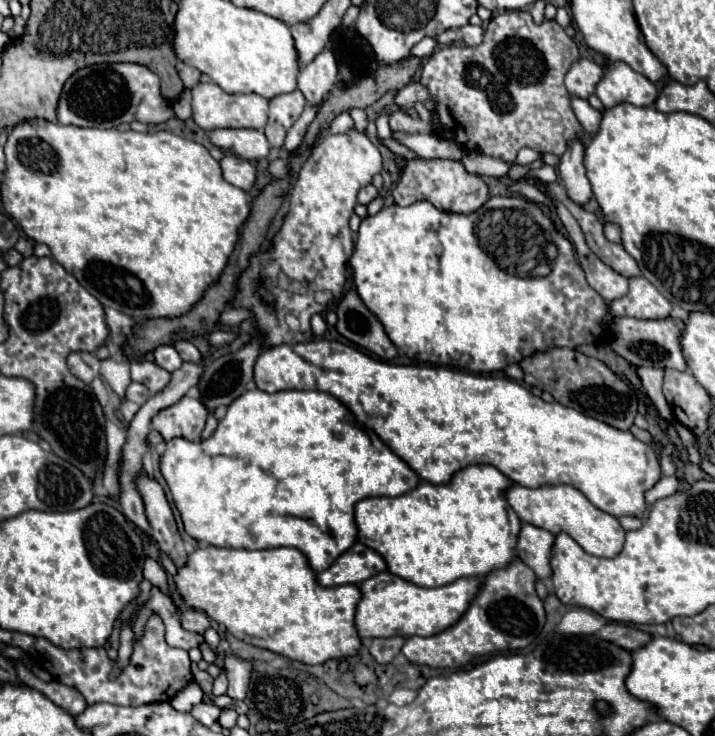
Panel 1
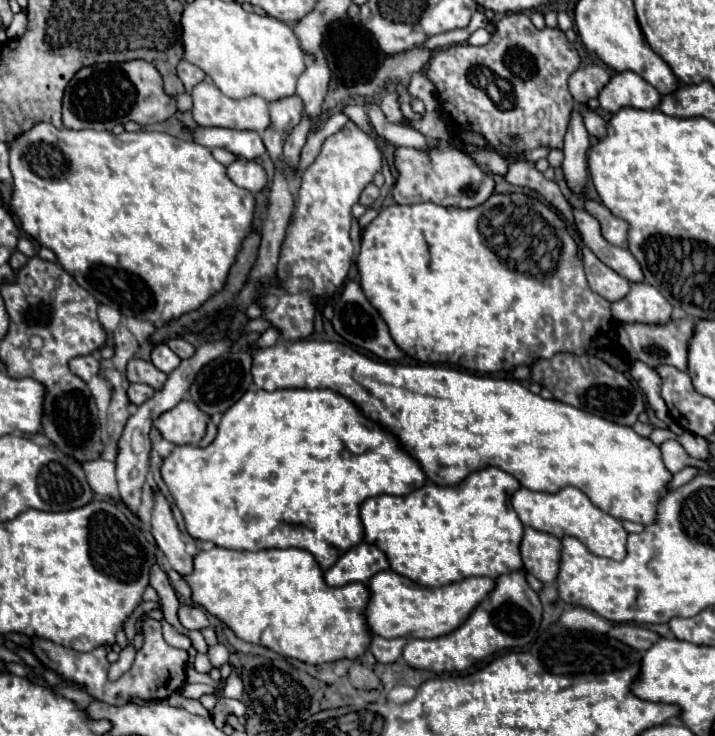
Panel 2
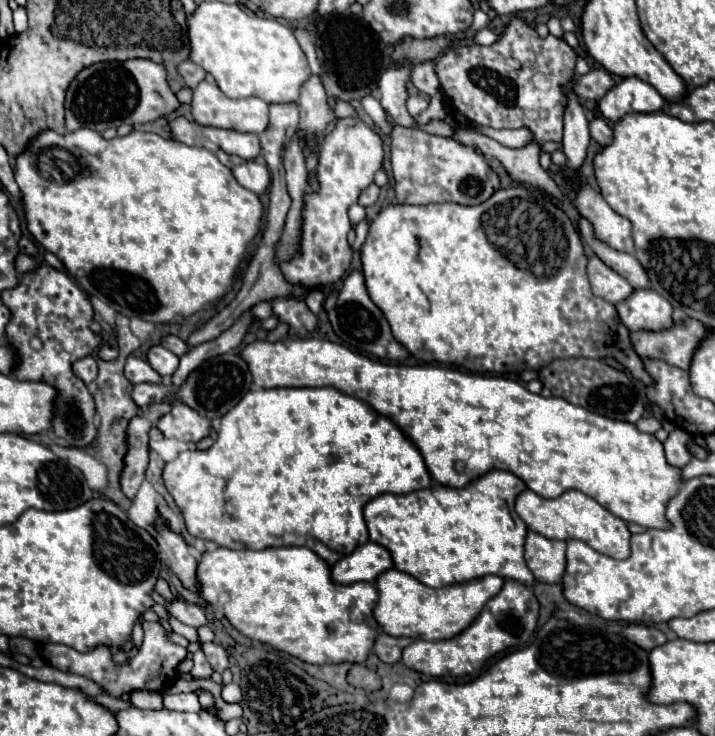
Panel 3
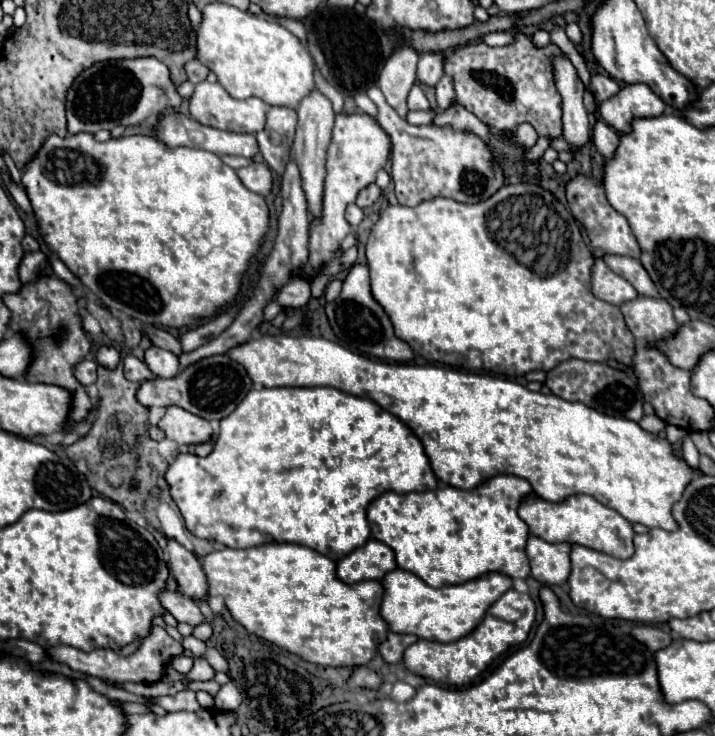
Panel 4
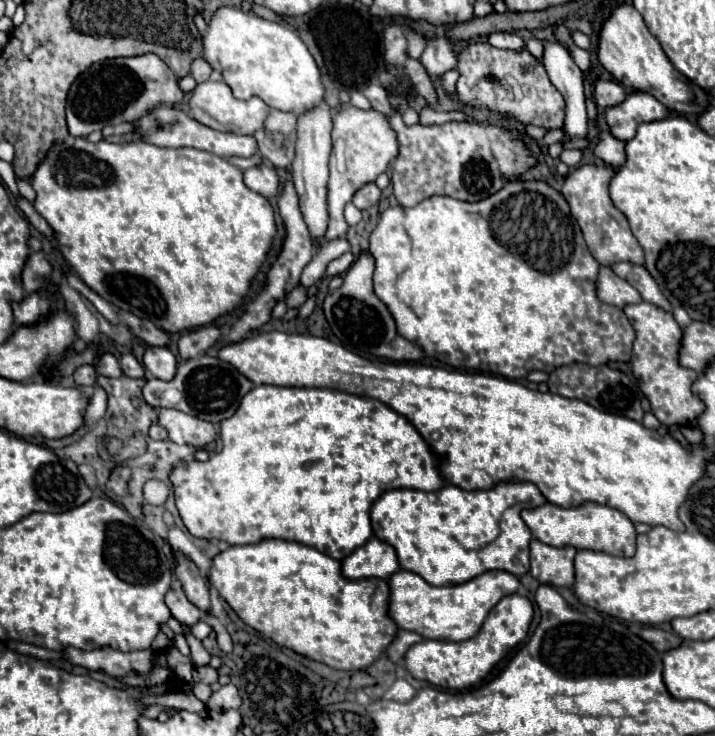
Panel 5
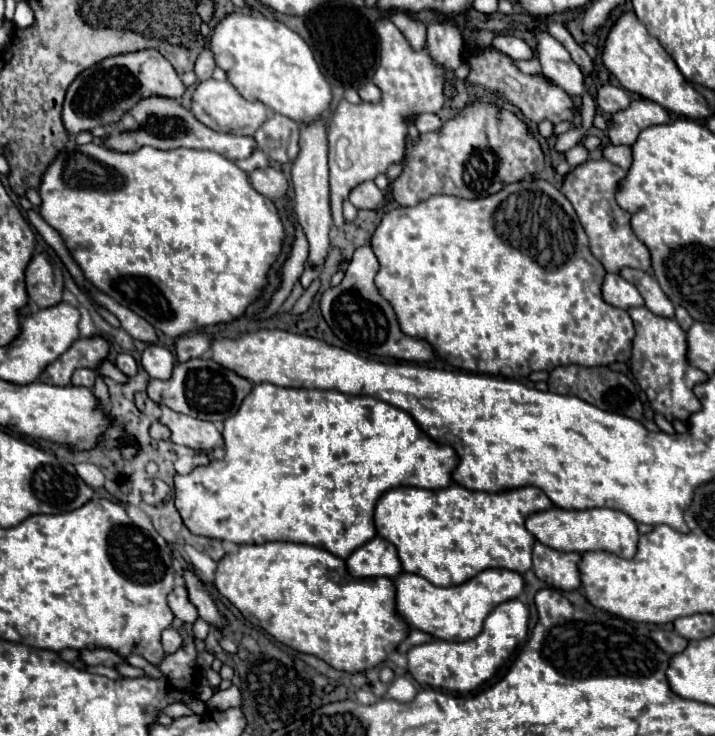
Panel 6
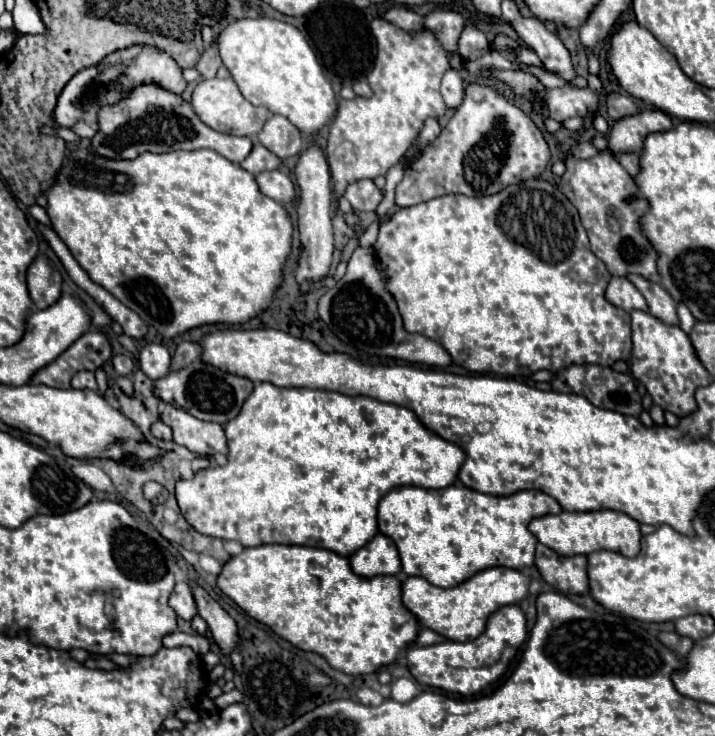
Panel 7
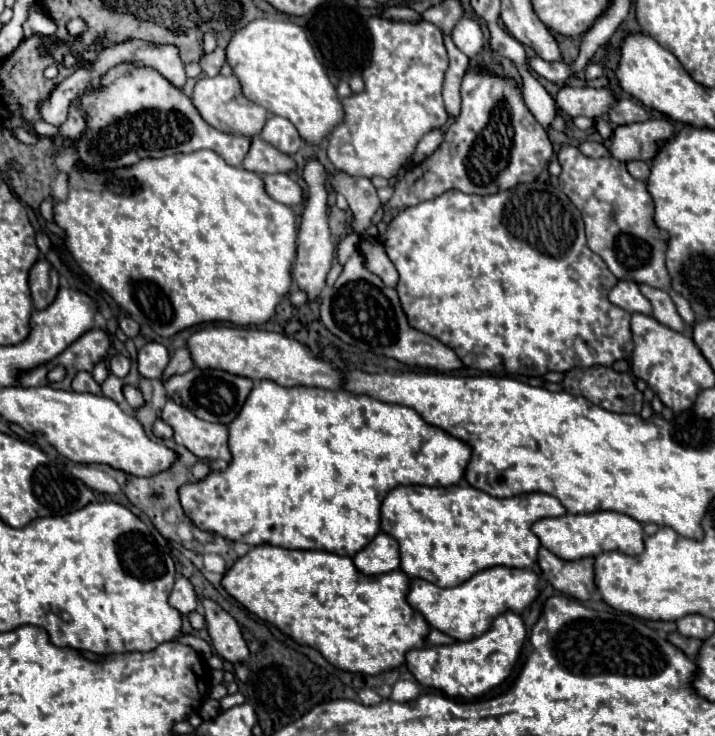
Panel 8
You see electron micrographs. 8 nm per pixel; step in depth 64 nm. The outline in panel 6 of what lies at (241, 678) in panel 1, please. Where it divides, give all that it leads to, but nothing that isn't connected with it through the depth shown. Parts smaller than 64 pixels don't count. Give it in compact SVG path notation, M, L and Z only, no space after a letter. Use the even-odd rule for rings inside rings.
M236 686L216 692L208 702L208 708L212 710L226 710L232 706L240 706L240 690Z

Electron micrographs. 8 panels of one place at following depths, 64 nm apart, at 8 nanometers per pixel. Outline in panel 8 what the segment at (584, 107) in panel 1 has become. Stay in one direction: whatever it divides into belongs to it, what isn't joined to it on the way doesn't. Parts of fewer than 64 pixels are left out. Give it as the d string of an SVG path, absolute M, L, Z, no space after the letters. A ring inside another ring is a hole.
M628 162L628 172L636 178L636 180L642 180L646 182L648 176L650 176L650 166L646 162Z

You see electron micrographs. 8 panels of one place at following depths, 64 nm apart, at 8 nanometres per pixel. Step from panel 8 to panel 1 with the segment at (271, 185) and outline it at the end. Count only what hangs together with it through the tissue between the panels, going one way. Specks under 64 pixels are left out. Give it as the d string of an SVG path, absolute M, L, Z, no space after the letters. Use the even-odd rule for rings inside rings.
M228 154L228 156L224 156L224 160L220 160L220 166L222 166L224 178L230 184L234 184L238 188L244 188L246 192L250 192L254 188L258 170L256 170L256 166L252 162Z

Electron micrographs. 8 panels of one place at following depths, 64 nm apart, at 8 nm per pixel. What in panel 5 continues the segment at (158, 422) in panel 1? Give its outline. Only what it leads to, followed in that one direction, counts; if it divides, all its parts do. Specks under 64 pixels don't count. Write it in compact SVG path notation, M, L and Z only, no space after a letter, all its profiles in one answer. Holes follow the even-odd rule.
M162 408L158 422L168 430L170 440L176 444L190 444L194 448L204 448L218 436L216 428L210 422L172 408Z

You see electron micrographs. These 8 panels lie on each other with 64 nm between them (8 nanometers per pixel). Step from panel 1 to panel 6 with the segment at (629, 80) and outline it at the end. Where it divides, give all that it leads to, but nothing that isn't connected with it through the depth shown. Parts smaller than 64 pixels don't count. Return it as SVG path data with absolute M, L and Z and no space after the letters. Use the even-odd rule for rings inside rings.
M632 100L630 108L614 114L612 122L618 128L608 130L608 140L612 144L624 144L624 146L632 146L638 138L638 134L652 126L652 124L668 124L670 122L670 114L658 106L656 102L650 100Z

